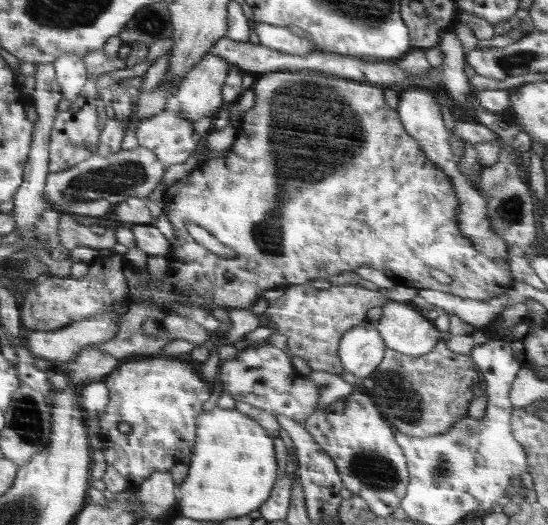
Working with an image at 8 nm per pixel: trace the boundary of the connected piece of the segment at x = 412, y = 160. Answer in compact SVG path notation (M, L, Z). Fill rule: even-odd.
M302 70L302 71L276 71L258 75L255 79L252 90L255 94L255 102L252 108L242 116L242 122L239 122L234 140L230 149L220 158L206 159L206 161L196 165L192 172L186 177L174 182L167 187L164 192L163 209L168 213L168 219L172 223L174 236L176 236L175 246L171 246L172 256L170 260L171 271L164 276L163 280L153 280L147 271L139 270L139 274L135 270L134 264L126 260L124 256L110 255L104 257L100 255L94 259L89 267L89 272L83 278L58 278L53 276L44 281L44 284L35 286L31 293L27 294L22 303L22 319L28 329L33 331L58 331L67 328L77 323L91 320L90 318L100 317L107 313L120 312L135 304L145 303L158 308L166 313L167 307L176 305L180 299L187 299L190 303L197 303L202 306L206 313L211 314L211 309L205 305L216 304L221 305L224 311L234 309L249 309L255 303L263 298L264 292L268 290L287 288L290 285L309 285L309 282L317 279L327 279L332 276L340 275L344 272L353 272L360 266L368 266L369 268L382 272L396 286L407 286L408 288L429 289L460 296L460 298L470 298L473 300L489 300L501 296L506 290L513 288L516 284L511 276L508 265L508 258L489 260L480 254L474 244L460 232L458 224L456 224L456 192L452 182L448 180L448 174L444 174L443 170L432 163L427 155L423 152L420 144L416 142L416 138L412 136L403 126L402 120L399 118L398 110L390 110L390 106L384 100L384 88L379 85L370 83L358 82L344 78L334 78L330 74L322 71ZM186 221L193 222L202 228L205 228L216 240L219 240L230 250L236 252L236 260L220 259L216 254L202 247L198 242L194 241L186 230ZM318 262L328 262L325 268L319 268ZM430 269L440 270L446 273L451 279L451 284L440 284L429 274ZM229 272L234 275L233 280L226 280L224 273Z

